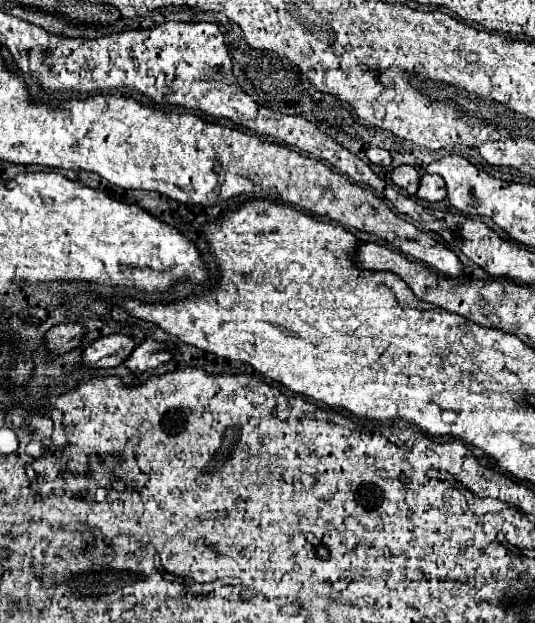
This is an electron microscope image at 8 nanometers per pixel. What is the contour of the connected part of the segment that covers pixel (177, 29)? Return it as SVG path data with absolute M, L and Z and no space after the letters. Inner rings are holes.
M165 22L153 30L127 30L103 38L81 40L81 48L77 48L75 40L57 40L57 48L51 50L47 64L49 70L59 76L59 82L67 90L77 94L91 94L103 90L133 88L147 96L151 102L157 102L159 106L167 104L187 108L191 112L203 112L205 116L215 120L231 120L233 124L247 128L257 136L279 140L313 158L327 160L333 168L337 168L337 172L349 176L357 184L365 184L377 190L389 202L393 202L393 206L401 214L415 218L415 200L391 188L359 156L355 156L353 152L337 144L333 138L317 130L309 120L301 116L287 116L281 112L267 110L259 106L251 96L247 96L239 88L231 72L231 58L227 54L223 34L217 24ZM215 66L221 66L221 70L215 72Z

